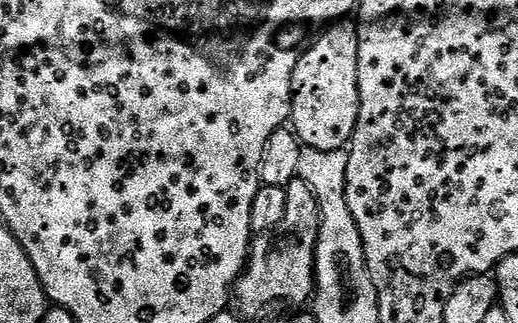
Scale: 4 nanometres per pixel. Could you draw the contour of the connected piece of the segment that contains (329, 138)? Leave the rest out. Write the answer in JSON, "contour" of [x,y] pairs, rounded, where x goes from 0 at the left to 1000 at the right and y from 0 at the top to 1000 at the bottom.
{"contour":[[[668,56],[610,115],[581,170],[566,232],[562,393],[583,449],[600,458],[666,458],[681,430],[693,353],[689,276],[689,77]]]}

